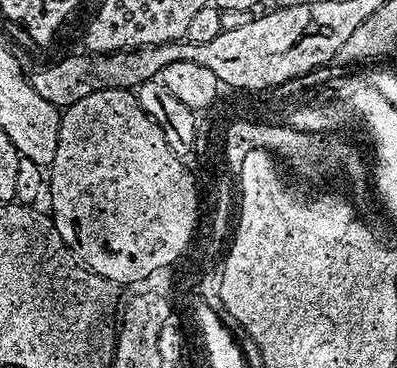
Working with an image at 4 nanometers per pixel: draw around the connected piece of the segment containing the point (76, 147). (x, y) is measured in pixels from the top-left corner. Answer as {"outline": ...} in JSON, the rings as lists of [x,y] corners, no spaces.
{"outline":[[[102,88],[63,109],[58,154],[50,166],[50,192],[51,188],[50,215],[62,242],[84,267],[116,286],[155,277],[156,266],[180,252],[192,228],[192,179],[181,168],[165,129],[144,111],[137,93],[126,88]]]}

